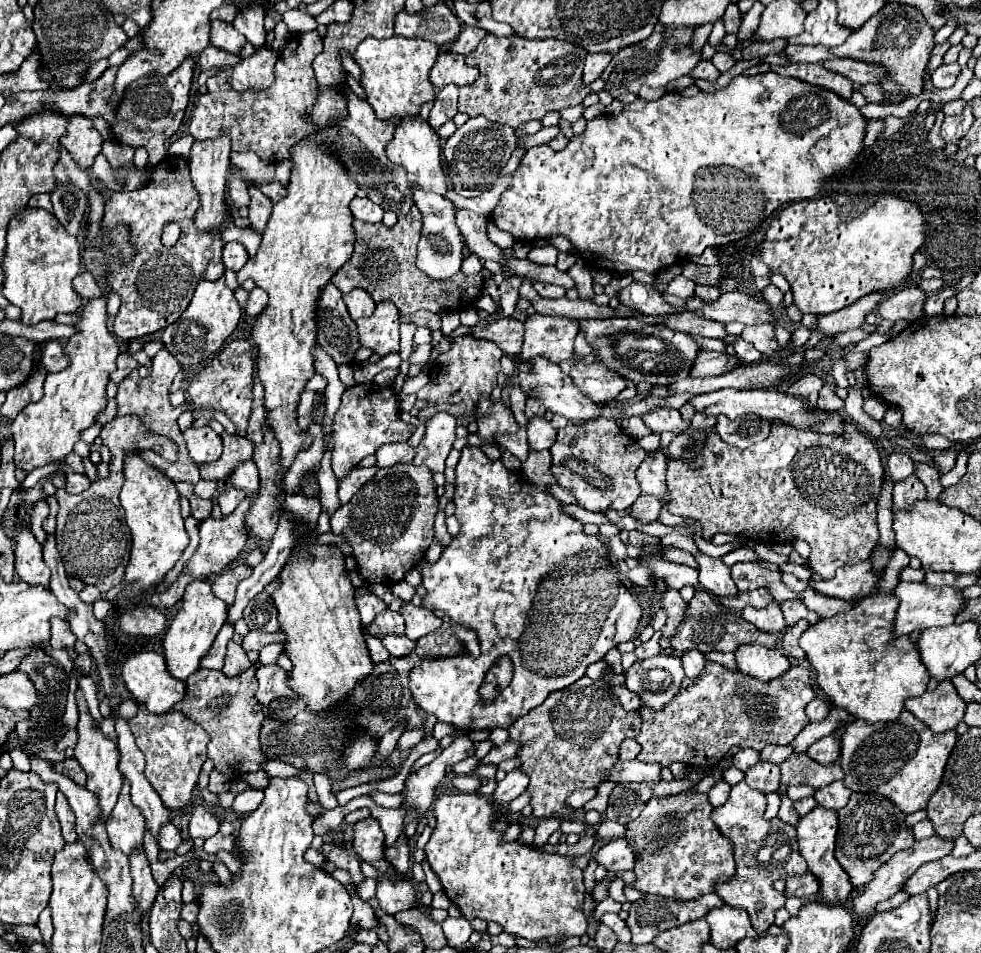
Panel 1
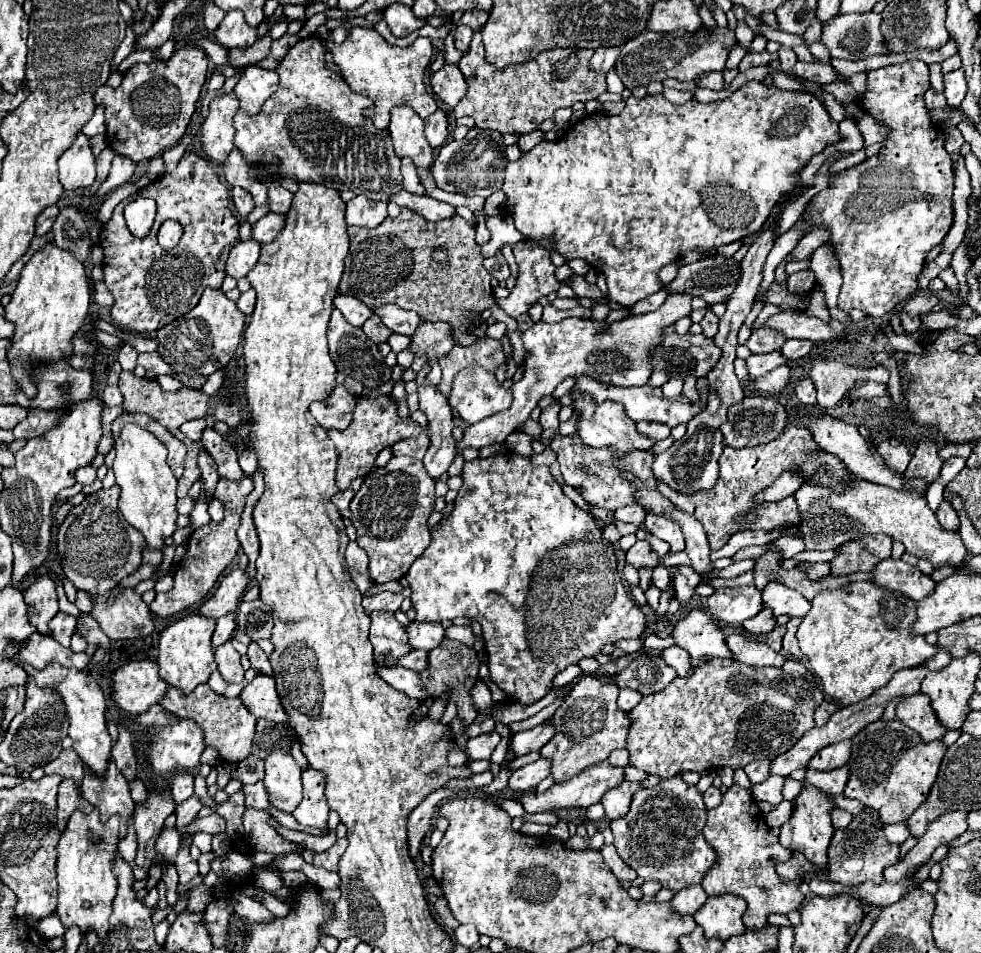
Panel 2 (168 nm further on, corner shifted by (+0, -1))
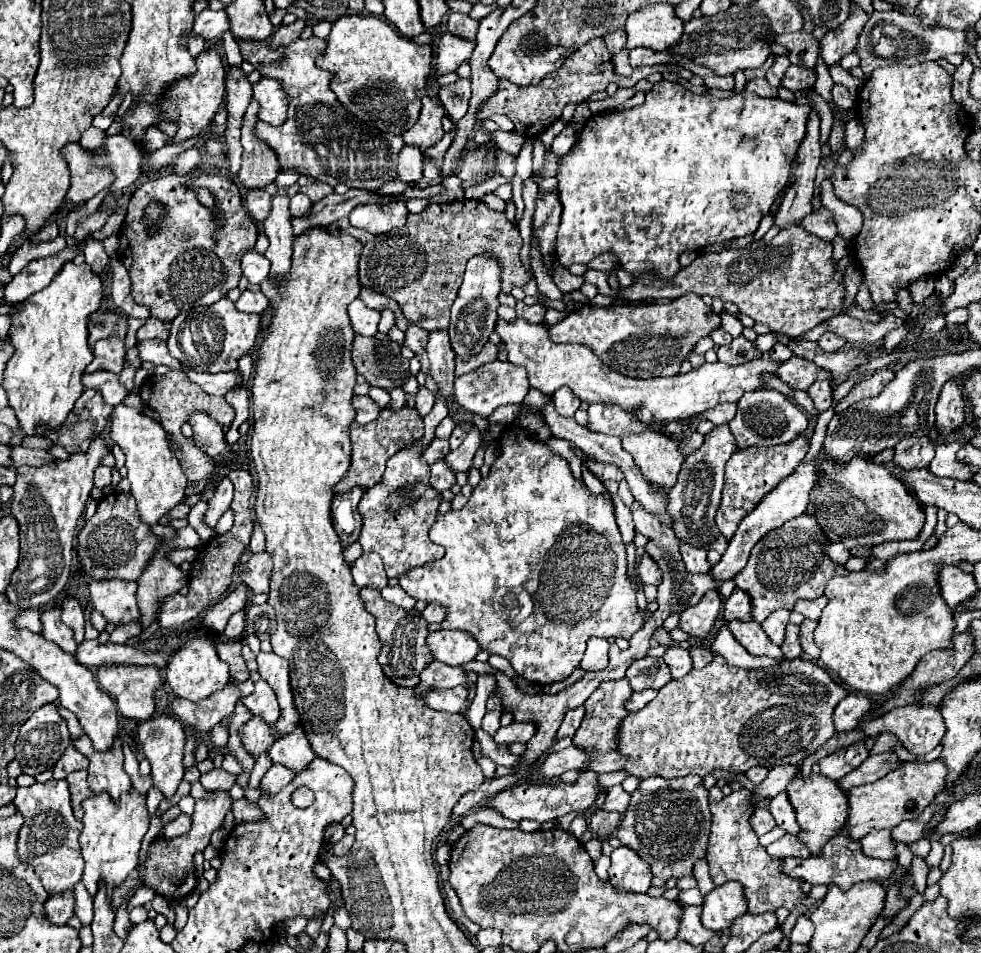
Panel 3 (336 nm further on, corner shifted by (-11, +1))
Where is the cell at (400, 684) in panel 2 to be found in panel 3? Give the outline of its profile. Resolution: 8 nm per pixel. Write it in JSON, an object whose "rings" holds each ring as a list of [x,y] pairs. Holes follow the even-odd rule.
{"rings":[[[452,688],[452,690],[430,690],[422,696],[422,700],[434,708],[444,712],[466,712],[470,708],[466,688]]]}

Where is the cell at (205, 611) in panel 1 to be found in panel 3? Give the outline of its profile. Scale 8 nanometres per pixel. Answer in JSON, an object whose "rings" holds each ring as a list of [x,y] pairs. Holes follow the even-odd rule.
{"rings":[[[208,636],[190,638],[190,640],[170,658],[170,664],[168,664],[168,670],[166,670],[166,684],[168,684],[170,692],[172,692],[174,696],[178,696],[178,698],[192,700],[192,702],[198,702],[198,700],[208,698],[210,694],[222,690],[228,682],[230,682],[228,668],[226,668],[226,664],[222,664],[222,660],[218,660],[214,642],[212,642],[212,638],[208,638]]]}

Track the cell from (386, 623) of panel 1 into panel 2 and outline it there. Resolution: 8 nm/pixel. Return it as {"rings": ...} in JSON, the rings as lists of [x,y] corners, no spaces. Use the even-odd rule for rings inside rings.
{"rings":[[[391,612],[371,614],[369,640],[375,648],[375,664],[383,666],[395,666],[397,660],[407,650],[411,650],[405,628],[395,620]]]}

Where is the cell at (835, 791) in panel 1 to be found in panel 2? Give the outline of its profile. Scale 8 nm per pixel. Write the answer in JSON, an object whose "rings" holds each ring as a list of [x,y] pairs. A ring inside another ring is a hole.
{"rings":[[[835,806],[835,808],[831,810],[831,820],[833,820],[833,826],[835,826],[835,828],[845,828],[845,826],[851,822],[851,814],[849,814],[847,810]]]}

